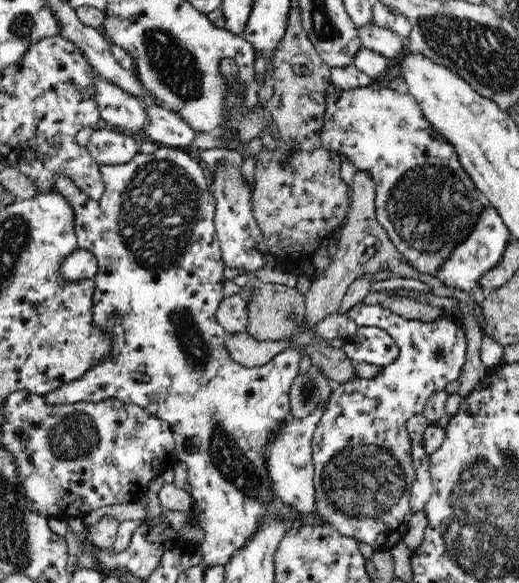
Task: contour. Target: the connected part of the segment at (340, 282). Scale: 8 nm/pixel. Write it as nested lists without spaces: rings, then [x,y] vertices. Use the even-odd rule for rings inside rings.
[[[357,170],[352,185],[349,186],[350,202],[348,213],[343,220],[341,231],[338,233],[337,239],[335,239],[338,250],[336,250],[330,266],[324,270],[323,276],[320,279],[313,280],[313,284],[305,294],[306,310],[304,310],[304,320],[298,326],[300,329],[302,327],[314,327],[327,316],[338,312],[338,308],[340,308],[340,304],[350,286],[354,284],[354,280],[358,280],[364,274],[374,274],[386,269],[392,270],[395,276],[398,277],[416,279],[429,286],[435,284],[428,275],[422,275],[421,272],[417,272],[412,264],[404,261],[402,255],[392,245],[386,231],[378,223],[375,196],[376,183],[370,177],[370,173]]]

